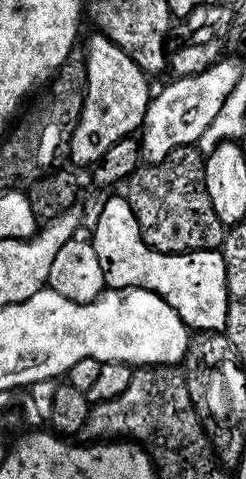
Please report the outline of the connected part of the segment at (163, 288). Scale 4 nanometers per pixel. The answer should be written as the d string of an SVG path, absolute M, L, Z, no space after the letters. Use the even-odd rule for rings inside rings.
M128 198L109 199L97 219L95 246L105 270L105 282L118 291L150 291L159 296L197 333L221 333L229 326L229 274L221 251L195 251L187 255L164 255L146 243L141 226L131 209Z

